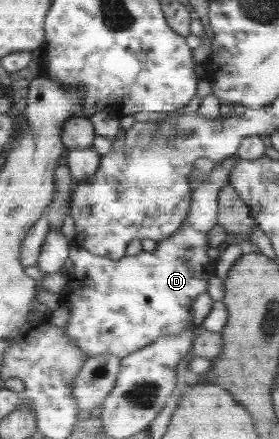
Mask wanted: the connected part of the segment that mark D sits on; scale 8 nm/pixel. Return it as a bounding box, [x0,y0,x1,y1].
[62,153,238,359]

